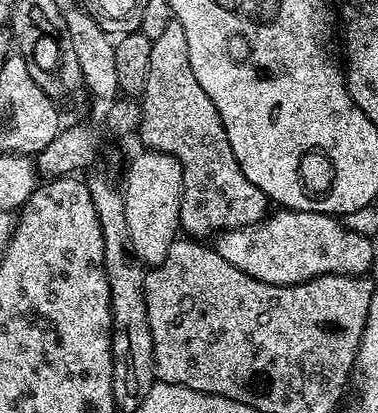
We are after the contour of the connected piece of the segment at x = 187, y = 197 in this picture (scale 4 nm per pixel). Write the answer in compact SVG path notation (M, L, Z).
M178 20L168 22L168 27L160 33L160 38L154 40L152 46L152 62L148 66L148 82L144 86L144 90L140 96L140 107L142 109L142 122L138 125L137 135L142 136L142 140L147 149L151 152L168 152L176 157L182 167L182 205L180 206L180 222L182 223L181 231L190 238L210 238L215 234L230 232L233 228L243 228L249 224L254 224L258 220L262 220L268 214L268 201L266 195L254 186L252 182L244 176L244 170L240 168L240 162L236 158L236 154L232 152L232 146L228 140L228 134L224 128L224 122L216 106L212 102L212 98L208 98L208 94L204 94L204 86L200 86L200 82L196 82L196 74L192 74L192 62L188 62L188 34L184 30L184 26L180 26Z

